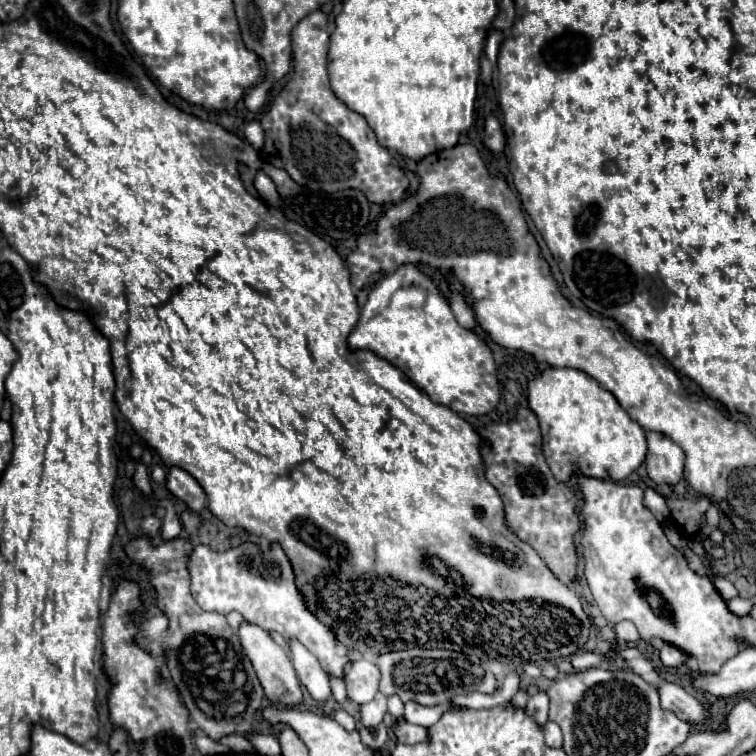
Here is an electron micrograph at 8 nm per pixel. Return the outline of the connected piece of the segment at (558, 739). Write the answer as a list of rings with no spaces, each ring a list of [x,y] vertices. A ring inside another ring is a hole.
[[[548,722],[544,726],[544,736],[546,736],[546,744],[550,748],[562,748],[562,732],[560,732],[560,726],[558,724]]]

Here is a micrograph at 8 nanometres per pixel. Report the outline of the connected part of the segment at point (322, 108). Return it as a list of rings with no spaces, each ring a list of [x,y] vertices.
[[[312,12],[292,30],[294,74],[260,120],[266,138],[264,142],[274,150],[280,168],[284,168],[296,184],[308,190],[334,194],[356,188],[370,204],[384,206],[400,202],[408,188],[408,178],[396,158],[386,156],[388,150],[376,142],[366,120],[340,102],[330,90],[326,70],[330,36],[326,32],[324,16],[324,12]]]

